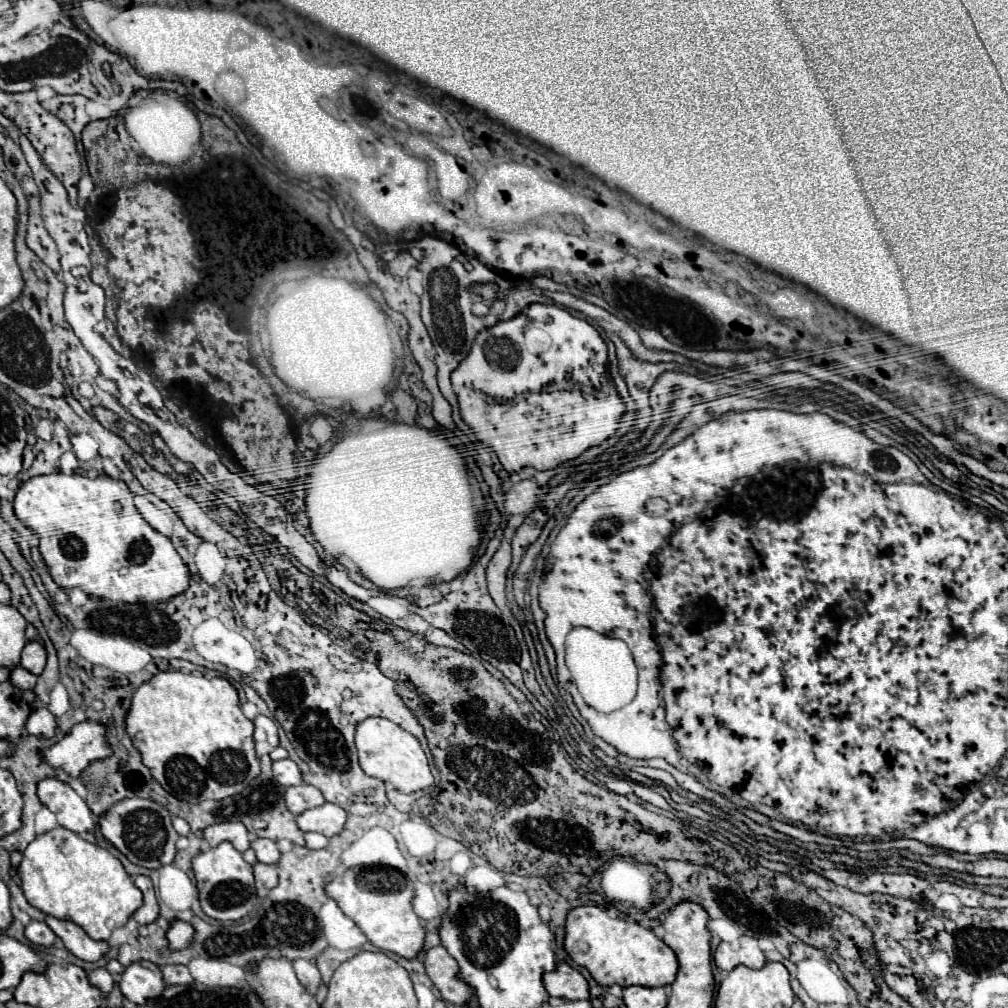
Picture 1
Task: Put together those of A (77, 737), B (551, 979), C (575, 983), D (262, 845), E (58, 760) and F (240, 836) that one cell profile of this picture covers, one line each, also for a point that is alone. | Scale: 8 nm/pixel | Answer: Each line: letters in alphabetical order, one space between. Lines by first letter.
A E
B C
D
F

